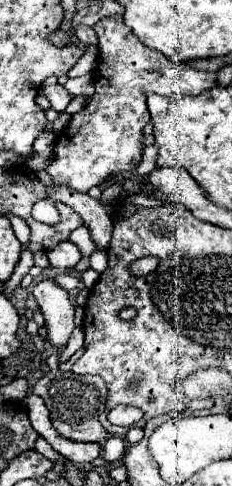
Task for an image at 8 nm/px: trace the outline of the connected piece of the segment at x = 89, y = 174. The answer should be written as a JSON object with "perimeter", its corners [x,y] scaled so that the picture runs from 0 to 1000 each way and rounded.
{"perimeter":[[[526,33],[440,37],[405,53],[422,74],[422,140],[405,148],[405,193],[371,206],[371,218],[328,230],[302,255],[345,255],[310,276],[302,263],[276,280],[250,284],[224,317],[224,333],[198,354],[233,366],[241,379],[293,383],[336,395],[379,395],[397,383],[431,383],[474,358],[569,350],[578,333],[612,317],[612,263],[647,251],[629,222],[638,189],[733,189],[733,198],[784,193],[871,193],[879,185],[922,181],[931,152],[836,144],[810,132],[733,128],[707,111],[621,95],[569,62],[526,45]]]}

